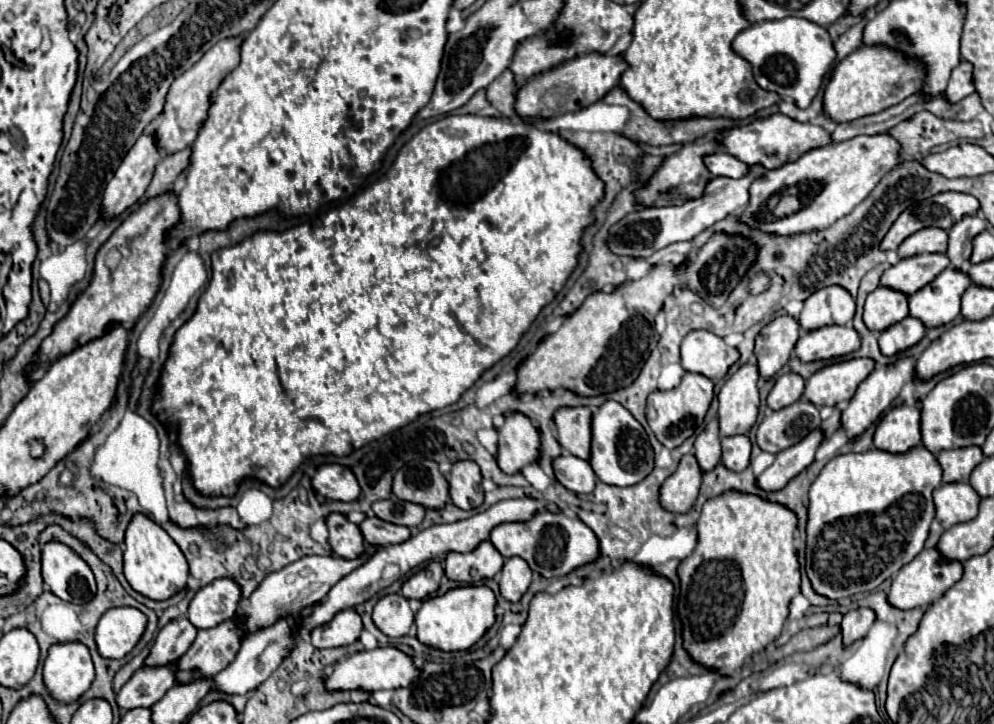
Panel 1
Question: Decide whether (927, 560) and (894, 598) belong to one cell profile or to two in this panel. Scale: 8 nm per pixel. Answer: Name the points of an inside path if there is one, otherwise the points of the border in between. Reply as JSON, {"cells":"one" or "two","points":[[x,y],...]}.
{"cells":"one","points":[[919,592],[895,599]]}

